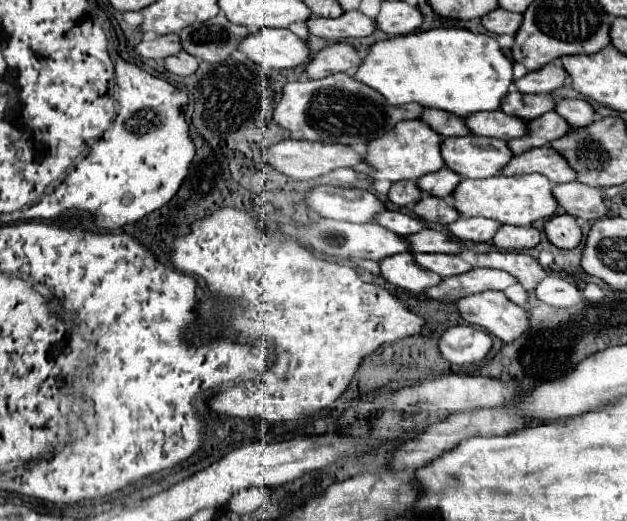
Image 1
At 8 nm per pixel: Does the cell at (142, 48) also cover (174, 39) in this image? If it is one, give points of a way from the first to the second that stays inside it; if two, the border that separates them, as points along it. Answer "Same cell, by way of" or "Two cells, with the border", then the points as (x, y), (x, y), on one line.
Same cell, by way of (166, 39)

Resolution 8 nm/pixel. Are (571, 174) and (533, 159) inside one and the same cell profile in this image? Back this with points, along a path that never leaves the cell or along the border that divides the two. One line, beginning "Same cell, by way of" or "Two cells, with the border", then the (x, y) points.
Same cell, by way of (559, 169)

